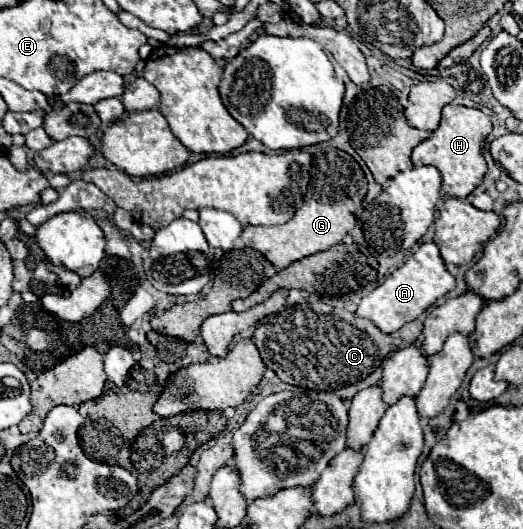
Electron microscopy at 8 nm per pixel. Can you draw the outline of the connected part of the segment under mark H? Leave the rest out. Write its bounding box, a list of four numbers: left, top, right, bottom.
[413,105,491,199]

